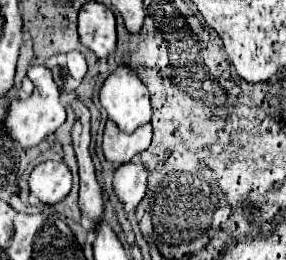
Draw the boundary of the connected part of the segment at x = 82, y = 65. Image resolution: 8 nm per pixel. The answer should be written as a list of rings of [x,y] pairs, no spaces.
[[[78,50],[68,52],[68,54],[66,54],[66,68],[68,68],[70,76],[72,76],[76,82],[80,82],[80,80],[86,76],[86,68],[88,68],[84,54],[78,52]]]

